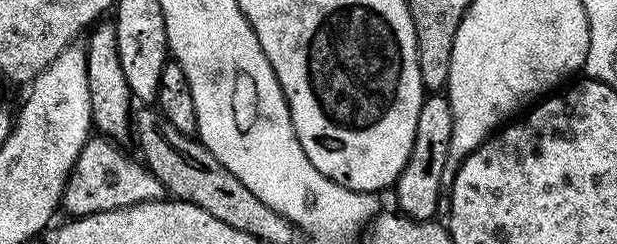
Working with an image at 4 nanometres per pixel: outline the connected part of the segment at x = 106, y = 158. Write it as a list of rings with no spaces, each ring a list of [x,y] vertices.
[[[90,138],[84,143],[82,154],[78,154],[78,162],[74,162],[72,173],[68,175],[68,181],[64,187],[64,199],[62,201],[63,211],[68,211],[69,217],[89,216],[90,214],[98,214],[106,210],[118,210],[126,206],[134,206],[142,202],[150,202],[151,200],[163,200],[166,193],[162,182],[158,182],[158,178],[150,169],[148,169],[135,155],[127,156],[123,152],[119,143],[113,142],[108,138]]]

